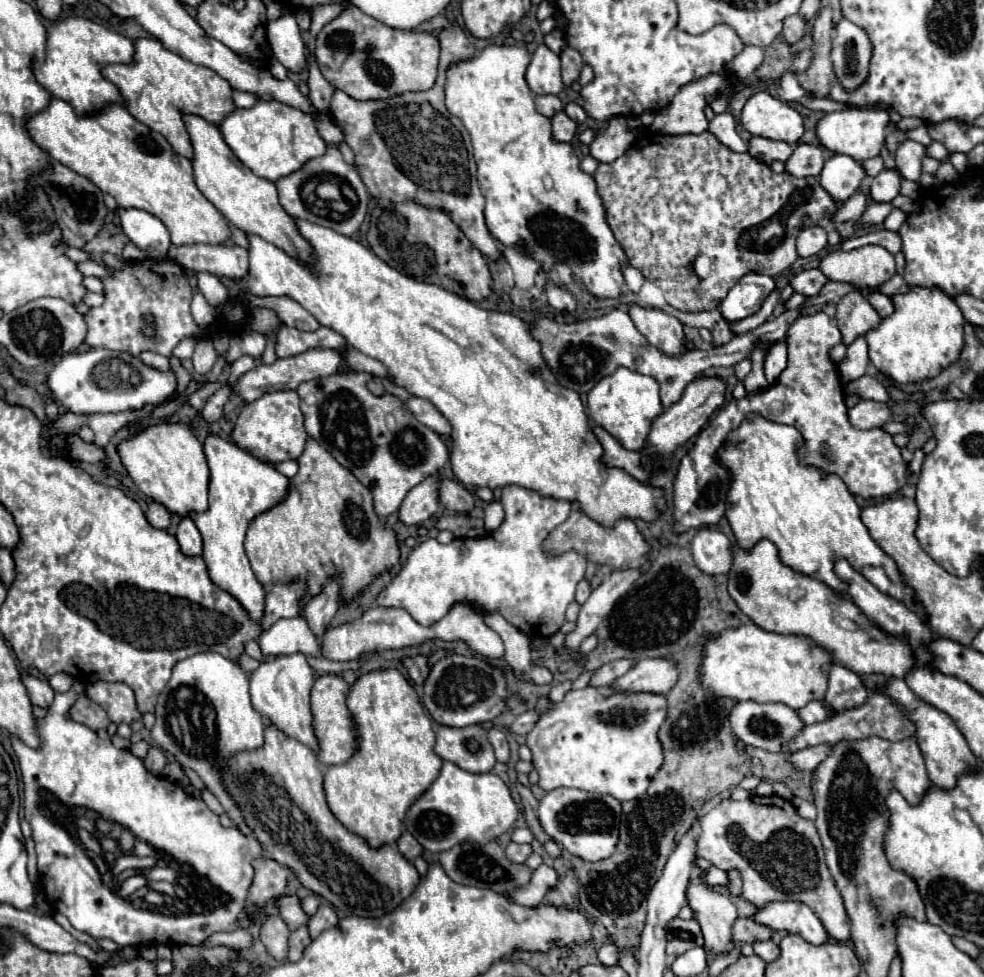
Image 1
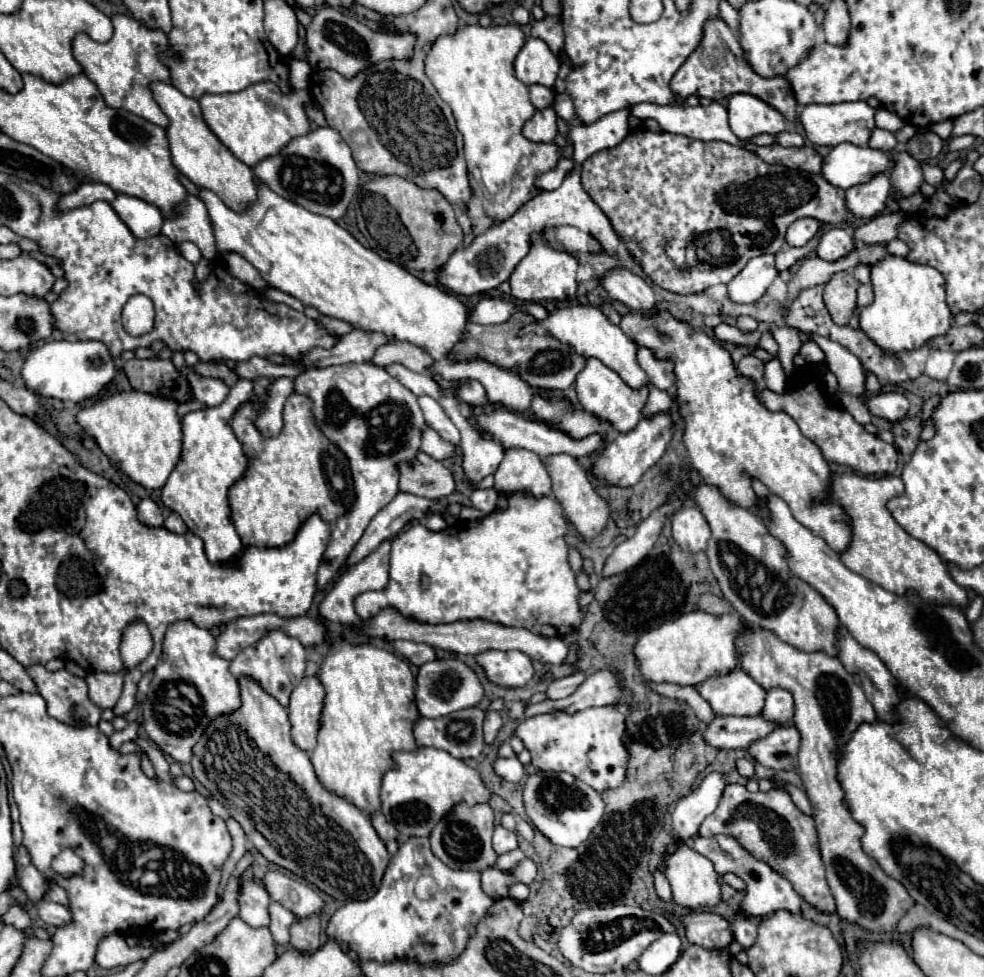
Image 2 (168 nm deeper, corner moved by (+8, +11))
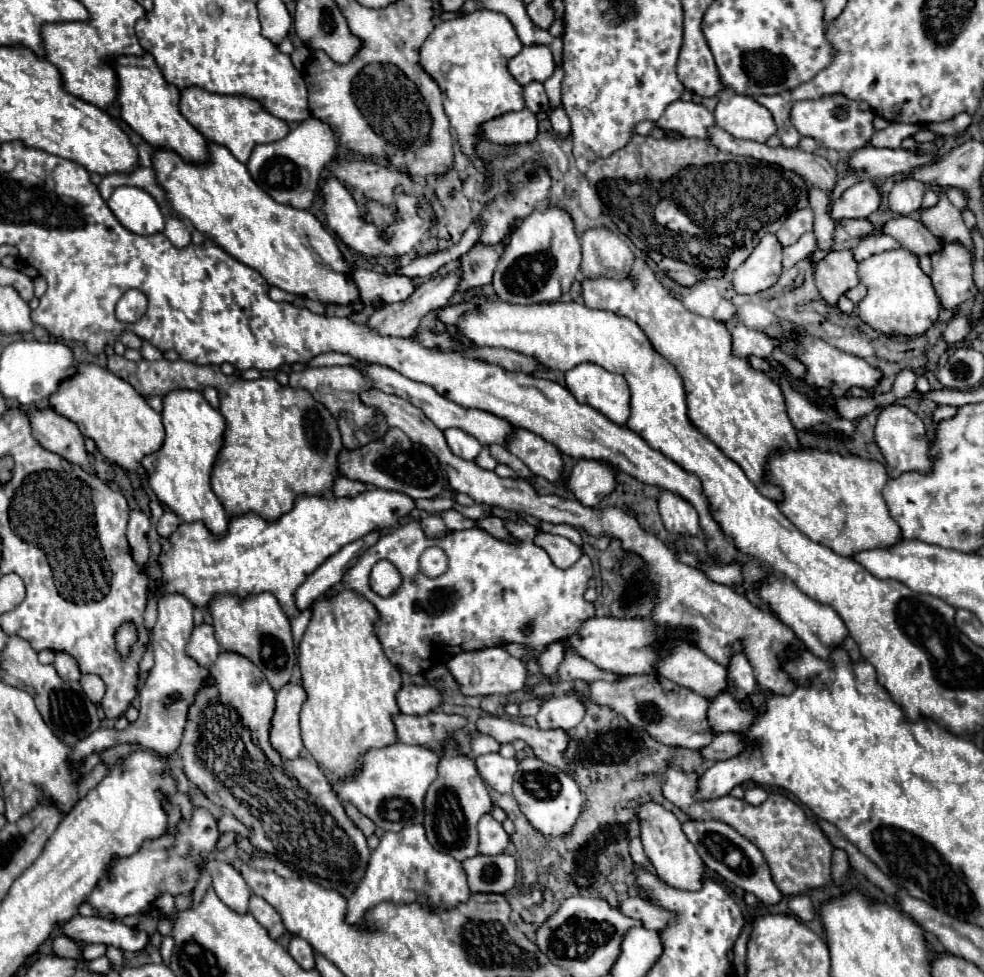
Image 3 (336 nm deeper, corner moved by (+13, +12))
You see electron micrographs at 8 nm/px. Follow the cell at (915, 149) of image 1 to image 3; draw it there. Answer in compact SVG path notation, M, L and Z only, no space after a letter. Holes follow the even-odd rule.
M899 180L889 192L889 208L899 216L911 216L921 210L925 186L915 180Z

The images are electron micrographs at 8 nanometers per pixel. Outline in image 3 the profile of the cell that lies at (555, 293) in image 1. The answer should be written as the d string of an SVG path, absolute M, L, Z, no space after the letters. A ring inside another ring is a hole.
M549 204L543 210L535 210L525 222L509 236L509 242L493 272L493 288L497 296L513 304L555 302L563 292L571 288L581 266L581 244L571 214Z

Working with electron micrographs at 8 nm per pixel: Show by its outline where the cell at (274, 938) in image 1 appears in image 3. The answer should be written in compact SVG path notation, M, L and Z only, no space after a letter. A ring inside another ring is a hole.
M207 860L203 862L203 868L209 870L211 874L211 886L215 890L215 894L235 912L245 914L249 912L249 896L251 890L247 886L247 882L241 878L239 870L235 870L229 862L221 862L221 860Z

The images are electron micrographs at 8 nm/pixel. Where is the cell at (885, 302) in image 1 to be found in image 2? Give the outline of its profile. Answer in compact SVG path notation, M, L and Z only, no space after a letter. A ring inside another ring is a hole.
M860 285L858 287L858 307L866 307L874 301L874 291L872 285Z

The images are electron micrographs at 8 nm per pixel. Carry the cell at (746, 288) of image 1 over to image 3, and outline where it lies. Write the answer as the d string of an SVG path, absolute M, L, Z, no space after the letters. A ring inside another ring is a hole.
M765 234L751 256L733 272L733 286L739 294L757 294L771 288L781 276L783 246L775 234Z

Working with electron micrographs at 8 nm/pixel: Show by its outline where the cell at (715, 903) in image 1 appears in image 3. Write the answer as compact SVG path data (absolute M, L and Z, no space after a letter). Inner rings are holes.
M647 802L639 808L639 830L641 830L641 842L645 848L645 854L649 862L655 866L657 874L669 882L669 886L677 886L679 890L697 890L701 886L703 878L703 862L695 850L695 846L687 840L687 836L681 830L681 822L677 816L663 808L657 802Z

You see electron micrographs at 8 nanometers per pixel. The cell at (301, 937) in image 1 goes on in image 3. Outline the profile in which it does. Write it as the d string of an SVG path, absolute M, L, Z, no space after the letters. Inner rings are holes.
M251 896L251 900L249 900L249 912L269 930L269 936L271 938L279 938L283 932L285 932L285 926L283 926L283 920L281 920L281 916L277 914L277 910L271 906L271 904L267 904L263 898L259 898L259 896Z

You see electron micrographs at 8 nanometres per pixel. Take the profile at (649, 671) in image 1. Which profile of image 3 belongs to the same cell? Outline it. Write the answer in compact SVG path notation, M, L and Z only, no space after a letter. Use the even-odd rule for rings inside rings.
M565 694L559 698L545 700L537 712L537 724L541 730L569 730L581 722L585 708L581 706L579 696Z

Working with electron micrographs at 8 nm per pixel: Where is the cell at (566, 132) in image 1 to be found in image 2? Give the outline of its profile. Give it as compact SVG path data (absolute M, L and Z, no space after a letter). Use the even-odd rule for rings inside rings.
M546 107L546 109L540 109L534 113L534 117L530 121L526 121L526 127L524 127L524 135L530 139L530 141L540 141L540 143L550 143L554 141L554 137L558 135L558 115L552 107Z

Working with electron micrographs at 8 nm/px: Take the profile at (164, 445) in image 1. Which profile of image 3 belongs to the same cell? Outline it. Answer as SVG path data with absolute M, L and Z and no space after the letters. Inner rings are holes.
M75 362L75 374L59 384L49 398L49 406L75 422L85 438L93 438L97 450L109 462L119 464L123 470L137 470L141 478L145 478L141 458L159 450L165 438L161 416L145 402L145 398L125 380L91 362Z

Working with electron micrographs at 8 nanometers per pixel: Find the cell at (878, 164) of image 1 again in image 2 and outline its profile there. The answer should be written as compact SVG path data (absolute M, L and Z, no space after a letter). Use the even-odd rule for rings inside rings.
M874 129L868 145L870 145L872 149L880 149L880 151L892 151L892 149L898 145L898 141L896 141L894 133L890 133L890 131L886 131L886 129Z

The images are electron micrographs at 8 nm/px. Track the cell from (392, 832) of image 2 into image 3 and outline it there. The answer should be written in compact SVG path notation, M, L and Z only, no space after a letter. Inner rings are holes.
M349 802L345 804L345 812L347 812L347 816L351 818L351 822L369 838L373 832L375 832L375 826L373 826L373 822L369 822L369 818L365 818L355 806L349 806Z

